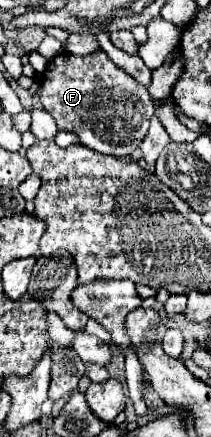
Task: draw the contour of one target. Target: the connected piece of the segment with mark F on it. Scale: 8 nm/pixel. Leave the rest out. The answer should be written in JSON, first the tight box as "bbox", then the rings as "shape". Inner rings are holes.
{"bbox":[40,50,154,156],"shape":[[[102,50],[88,56],[72,56],[62,52],[52,58],[42,74],[40,102],[56,120],[58,130],[76,132],[80,144],[92,148],[94,152],[112,156],[128,156],[136,150],[148,132],[150,118],[154,116],[154,102],[148,90],[130,74],[120,70],[120,66],[116,66]],[[102,88],[122,90],[124,100],[112,100],[112,94],[108,100],[96,100],[96,92]]]}

